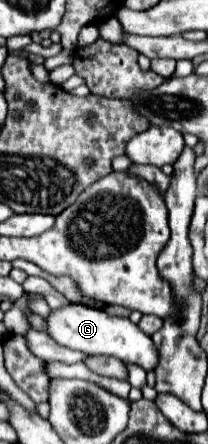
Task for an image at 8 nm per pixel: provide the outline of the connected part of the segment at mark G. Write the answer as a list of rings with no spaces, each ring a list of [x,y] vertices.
[[[70,304],[66,308],[52,312],[48,316],[48,336],[52,336],[58,344],[68,346],[72,350],[82,350],[86,354],[106,354],[136,366],[138,366],[138,356],[128,356],[128,354],[140,354],[140,368],[144,368],[146,372],[156,370],[156,346],[152,344],[152,338],[140,332],[138,324],[134,324],[130,318],[110,316],[100,308]]]

